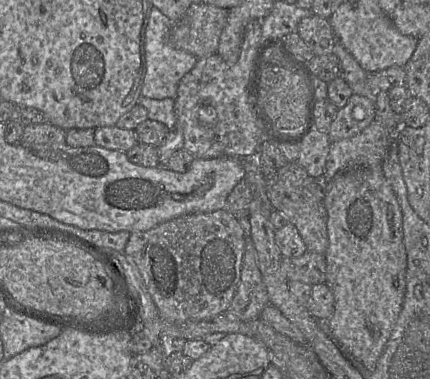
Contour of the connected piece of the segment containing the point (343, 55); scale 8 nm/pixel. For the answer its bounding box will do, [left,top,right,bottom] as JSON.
[333,39,378,102]

